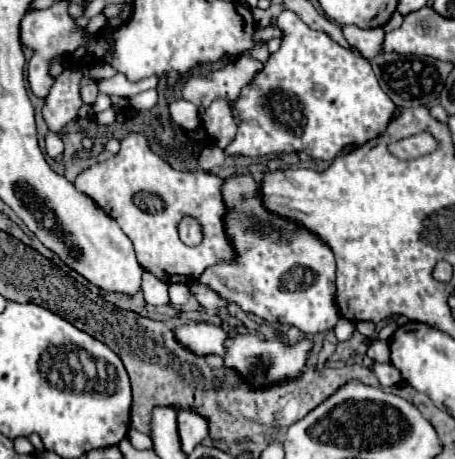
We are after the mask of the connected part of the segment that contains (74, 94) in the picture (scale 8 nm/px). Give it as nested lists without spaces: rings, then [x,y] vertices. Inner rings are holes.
[[[78,65],[66,67],[50,87],[50,93],[44,99],[42,117],[52,133],[62,139],[62,127],[76,119],[78,109],[82,107],[80,99],[80,81],[82,69]]]

